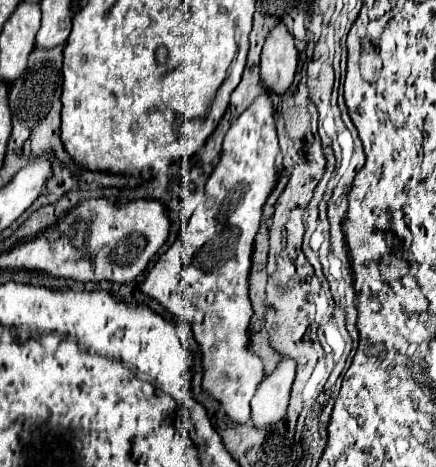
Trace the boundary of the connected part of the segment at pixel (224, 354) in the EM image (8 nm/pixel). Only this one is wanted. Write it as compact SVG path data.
M260 95L252 105L232 123L224 137L220 161L206 181L206 199L202 207L194 211L176 243L158 259L156 267L142 283L142 293L156 299L170 315L186 321L200 345L204 363L204 391L212 395L238 423L250 419L250 399L264 379L264 363L248 349L248 325L252 319L252 303L248 297L250 287L250 257L254 249L254 237L260 227L262 207L278 183L278 137L274 125L274 109L268 95Z

